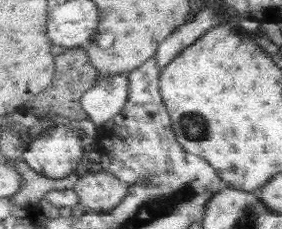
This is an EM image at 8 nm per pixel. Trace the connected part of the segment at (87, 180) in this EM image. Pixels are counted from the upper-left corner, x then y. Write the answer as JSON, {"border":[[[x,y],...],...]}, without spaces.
{"border":[[[103,169],[91,174],[84,172],[73,189],[79,195],[82,207],[87,211],[100,213],[117,208],[129,194],[130,185],[113,173],[106,172]]]}

